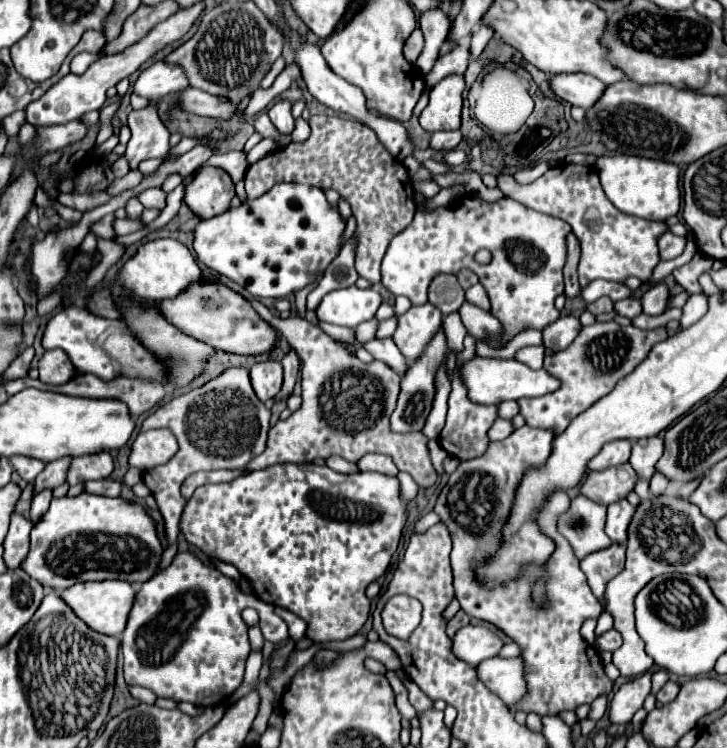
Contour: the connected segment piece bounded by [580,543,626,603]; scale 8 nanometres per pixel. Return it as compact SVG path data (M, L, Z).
M612 543L612 547L590 553L580 561L580 567L588 577L588 585L600 603L604 603L608 581L614 579L624 567L624 553L626 553L626 545Z

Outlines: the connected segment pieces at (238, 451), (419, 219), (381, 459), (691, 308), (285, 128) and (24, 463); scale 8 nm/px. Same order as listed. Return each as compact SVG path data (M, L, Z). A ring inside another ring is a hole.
M232 367L206 385L192 389L180 397L174 397L166 405L158 407L142 427L170 427L178 439L178 453L160 467L144 471L144 483L152 491L158 509L166 523L166 537L170 543L180 535L180 519L186 507L186 499L180 493L180 485L196 471L212 469L238 469L244 471L254 455L260 455L266 447L270 429L270 411L254 395L248 369Z
M466 195L460 199L460 205L436 207L432 211L426 211L424 203L418 203L414 221L390 241L382 261L382 285L394 295L406 295L412 305L424 305L428 301L428 287L436 275L458 275L460 269L470 269L478 275L490 297L492 315L506 327L504 341L500 343L506 345L518 331L526 327L544 329L560 317L554 299L564 291L562 267L568 233L570 225L566 221L534 211L508 197L488 203ZM480 249L492 251L488 265L474 261Z
M368 453L358 461L360 471L378 471L384 475L396 475L396 465L388 455L380 453Z
M694 293L688 297L684 305L684 315L680 319L680 327L690 327L694 325L700 317L704 317L708 311L708 297L702 293Z
M282 99L282 101L278 101L278 103L274 103L272 107L270 107L270 111L268 111L268 115L270 115L270 119L272 119L272 123L278 127L278 131L282 131L282 133L292 133L292 129L294 129L294 117L292 117L292 105L286 101L286 99Z
M24 455L10 457L10 463L26 483L34 481L36 475L46 467L46 463L42 463L40 459L32 459L32 457L24 457Z

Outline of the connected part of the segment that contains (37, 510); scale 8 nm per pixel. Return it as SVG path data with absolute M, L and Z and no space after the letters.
M50 489L38 493L38 495L32 499L32 509L30 509L30 521L32 521L32 525L36 525L36 523L42 521L42 515L48 511L50 501L52 501L52 491L50 491Z

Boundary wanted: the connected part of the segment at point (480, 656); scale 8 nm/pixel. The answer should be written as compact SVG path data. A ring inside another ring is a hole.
M466 625L452 637L452 647L462 661L480 665L484 659L496 657L504 643L484 625Z

